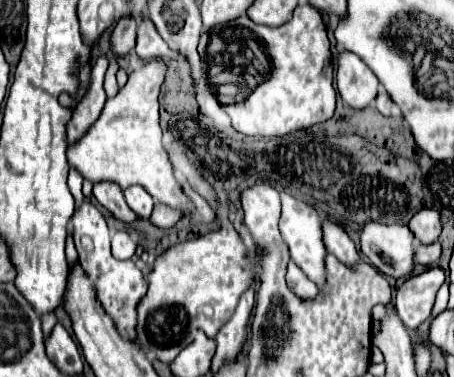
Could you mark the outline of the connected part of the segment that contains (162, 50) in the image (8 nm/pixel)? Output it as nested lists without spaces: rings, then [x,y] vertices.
[[[146,17],[144,23],[138,27],[138,43],[136,43],[136,53],[140,59],[150,59],[154,55],[168,55],[168,45],[164,39],[156,33],[156,27],[150,23]]]

